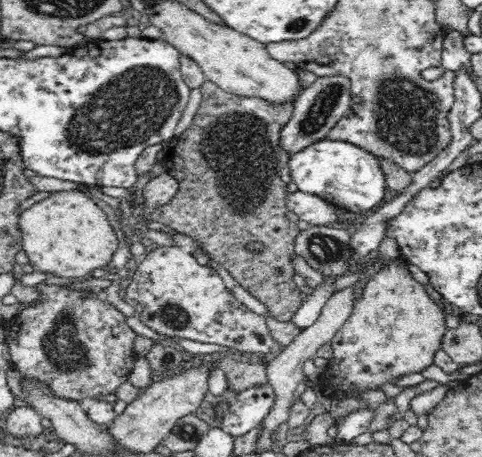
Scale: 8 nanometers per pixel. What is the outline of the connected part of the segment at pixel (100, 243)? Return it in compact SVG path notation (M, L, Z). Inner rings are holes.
M81 189L53 191L34 205L29 205L19 215L19 229L22 235L22 248L31 264L35 268L58 276L85 276L95 267L104 268L117 250L117 236L109 225L105 212Z

